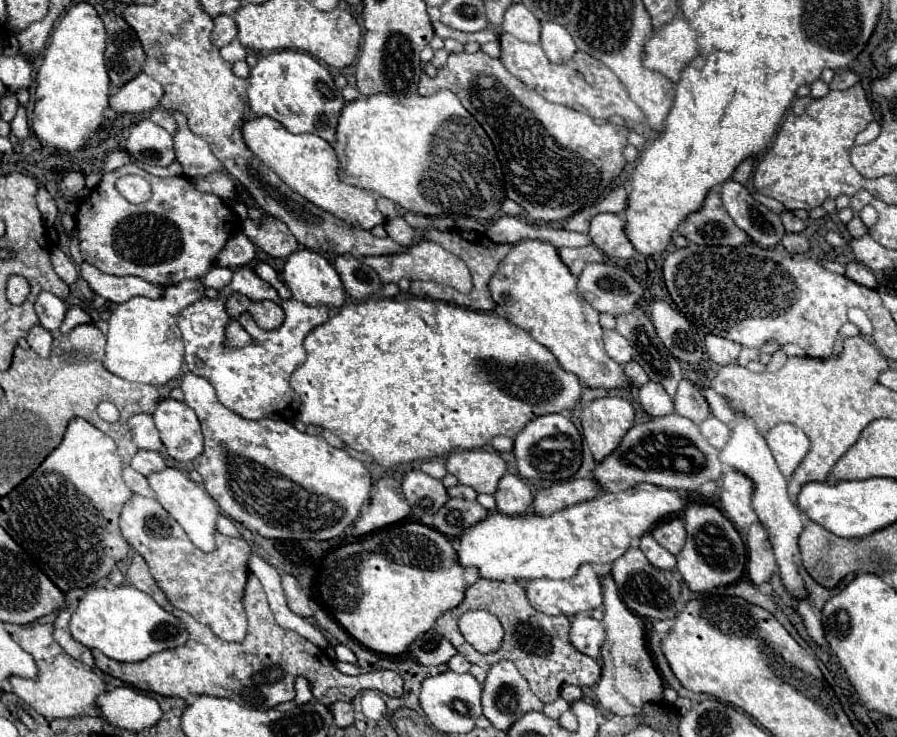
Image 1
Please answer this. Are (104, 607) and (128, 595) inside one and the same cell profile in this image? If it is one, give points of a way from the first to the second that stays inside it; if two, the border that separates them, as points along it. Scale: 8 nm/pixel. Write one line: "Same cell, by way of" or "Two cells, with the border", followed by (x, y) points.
Same cell, by way of (107, 597)

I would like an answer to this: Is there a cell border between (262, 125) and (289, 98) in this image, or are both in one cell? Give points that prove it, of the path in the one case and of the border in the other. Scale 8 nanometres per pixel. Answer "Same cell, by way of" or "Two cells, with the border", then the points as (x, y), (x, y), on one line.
Two cells, with the border (252, 116), (270, 116), (270, 118), (277, 120), (292, 134), (312, 133), (333, 143)

